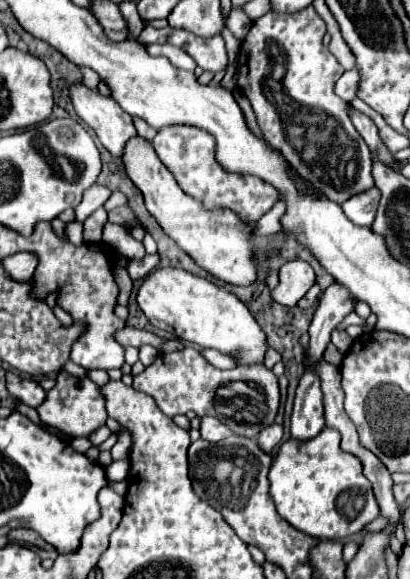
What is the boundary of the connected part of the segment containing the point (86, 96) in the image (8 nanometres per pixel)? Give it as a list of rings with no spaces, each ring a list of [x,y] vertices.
[[[72,85],[70,97],[80,119],[94,129],[110,155],[122,157],[126,143],[136,137],[132,117],[114,99],[94,93],[84,85]]]

